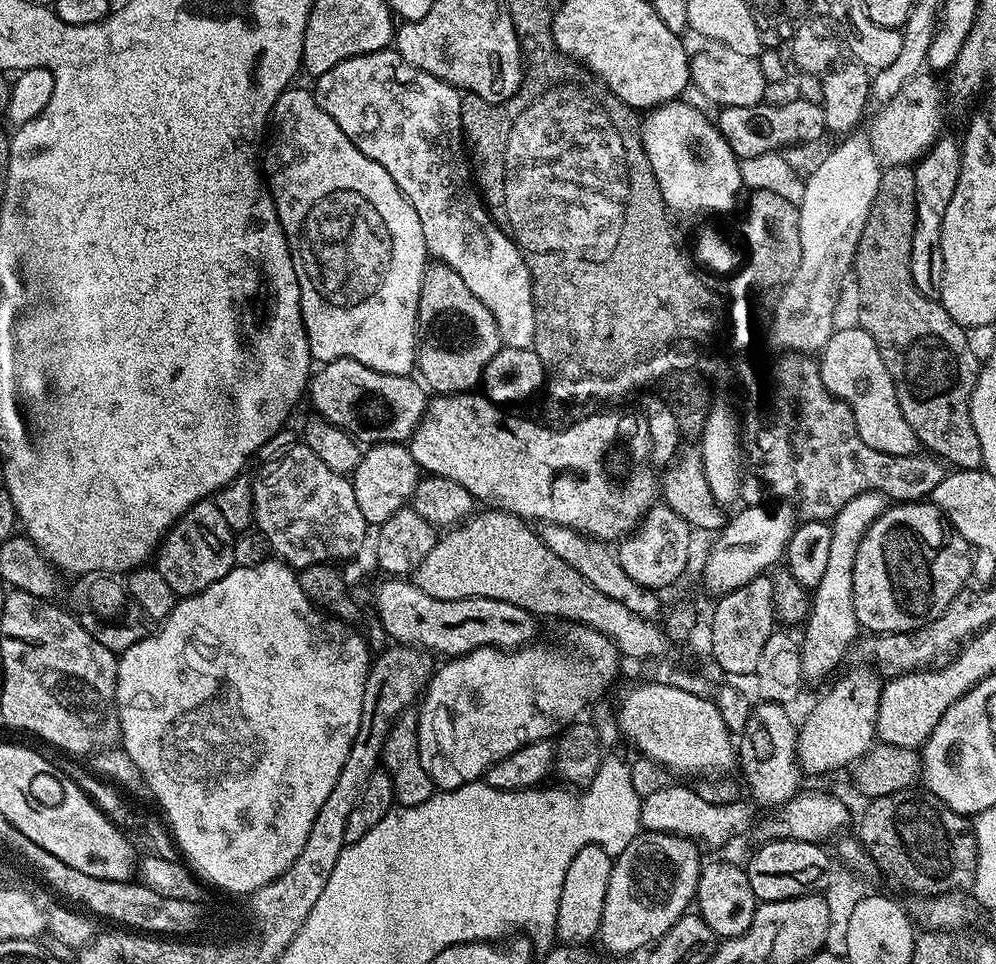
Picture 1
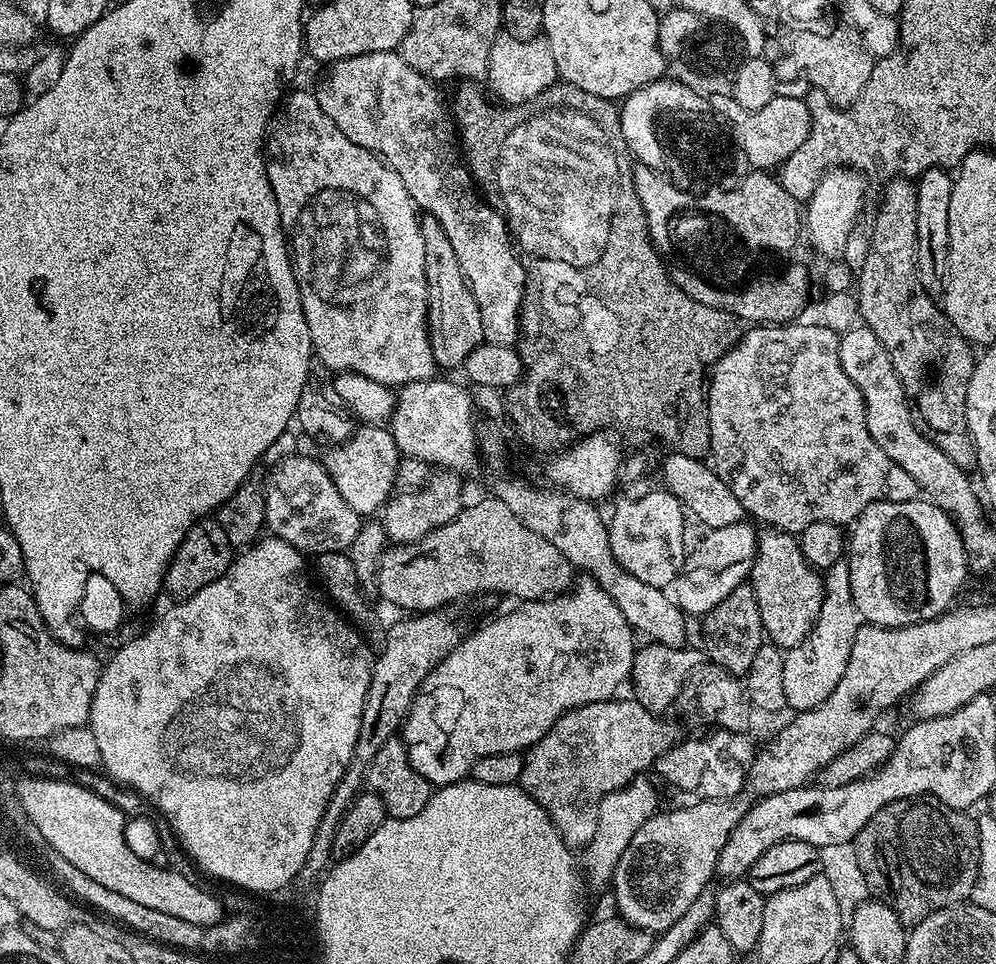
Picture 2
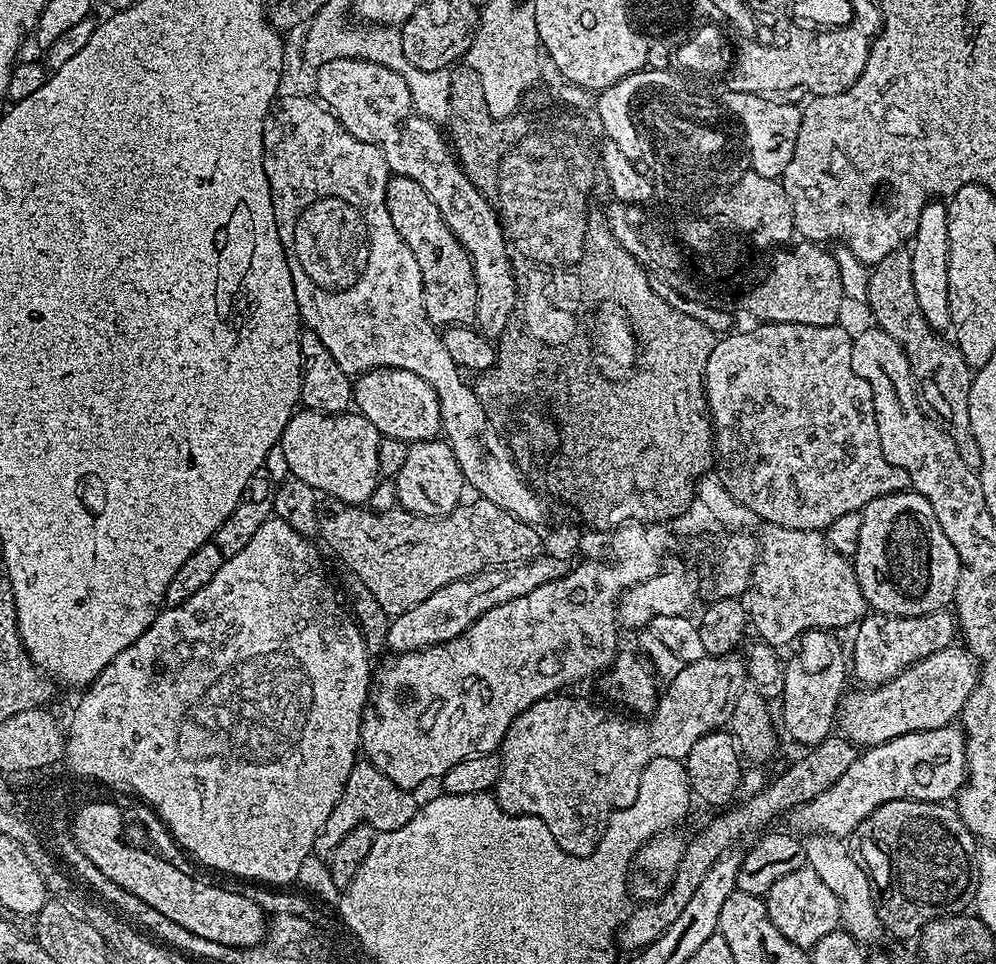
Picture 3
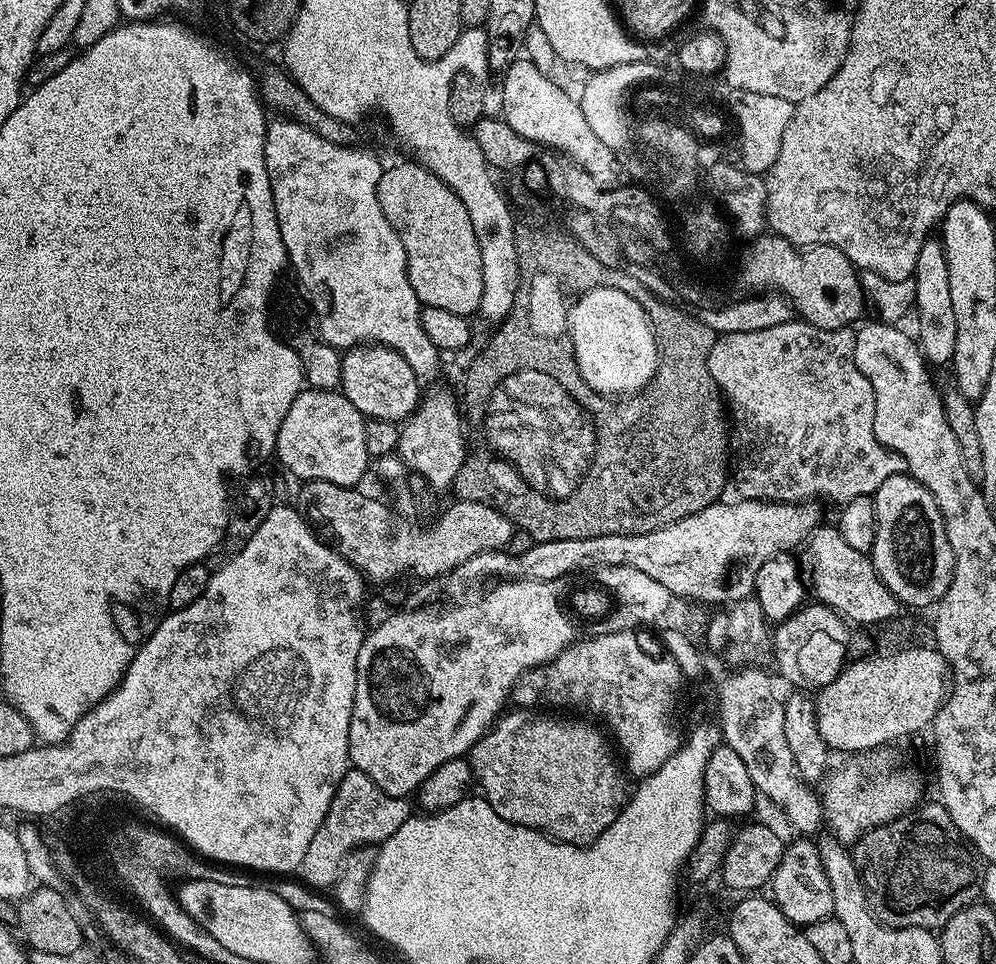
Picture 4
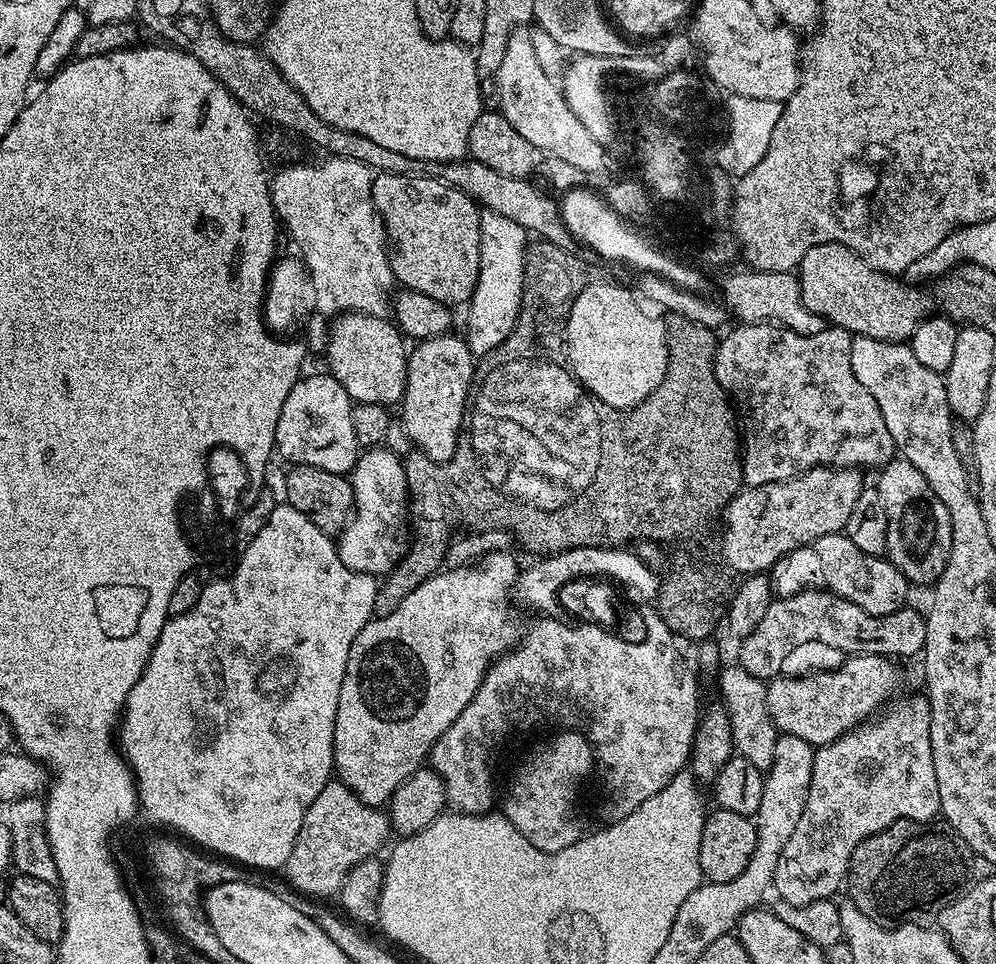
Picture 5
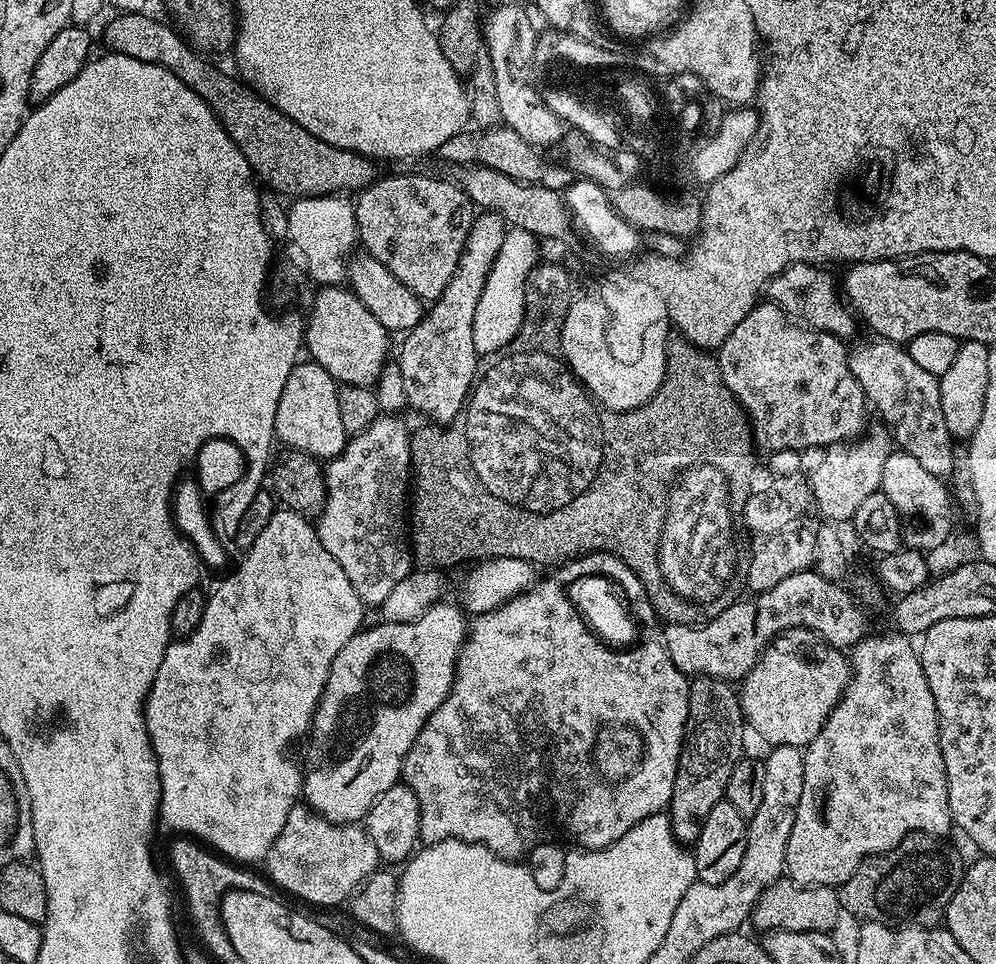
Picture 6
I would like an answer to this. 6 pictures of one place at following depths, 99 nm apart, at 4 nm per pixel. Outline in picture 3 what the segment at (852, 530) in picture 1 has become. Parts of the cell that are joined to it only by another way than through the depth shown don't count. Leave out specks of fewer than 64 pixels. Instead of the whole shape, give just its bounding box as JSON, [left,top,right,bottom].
[784,630,850,746]

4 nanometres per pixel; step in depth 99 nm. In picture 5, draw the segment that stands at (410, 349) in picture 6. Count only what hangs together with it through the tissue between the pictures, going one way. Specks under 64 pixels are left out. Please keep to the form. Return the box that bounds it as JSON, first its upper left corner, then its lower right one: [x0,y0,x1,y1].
[398,335,474,463]

